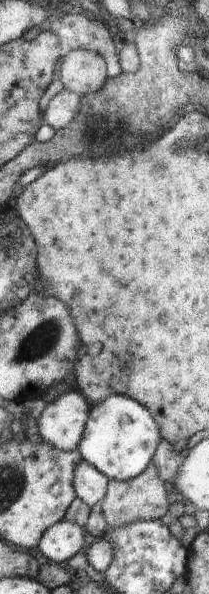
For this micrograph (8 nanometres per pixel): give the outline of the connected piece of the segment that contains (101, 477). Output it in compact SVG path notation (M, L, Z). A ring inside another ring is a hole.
M85 459L78 463L74 477L76 499L86 502L91 508L104 499L108 484L109 479Z

